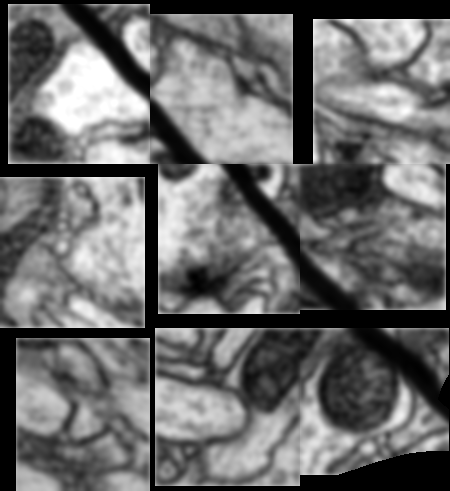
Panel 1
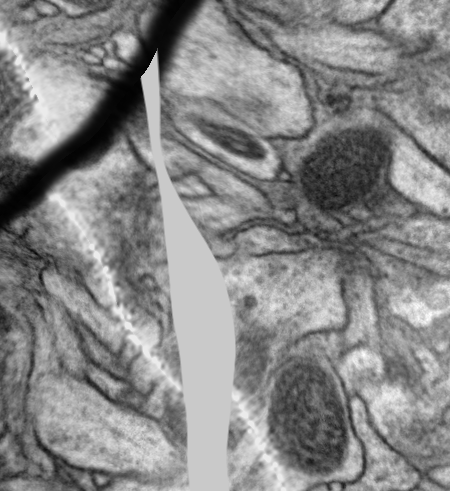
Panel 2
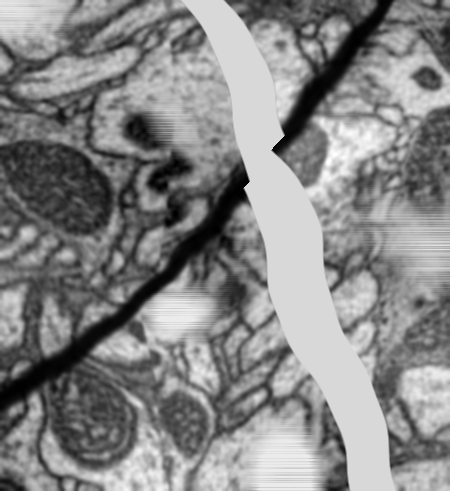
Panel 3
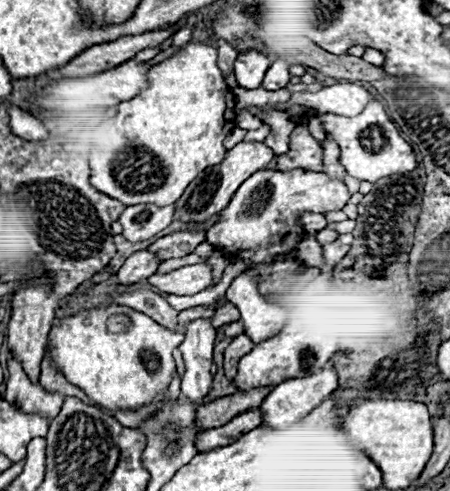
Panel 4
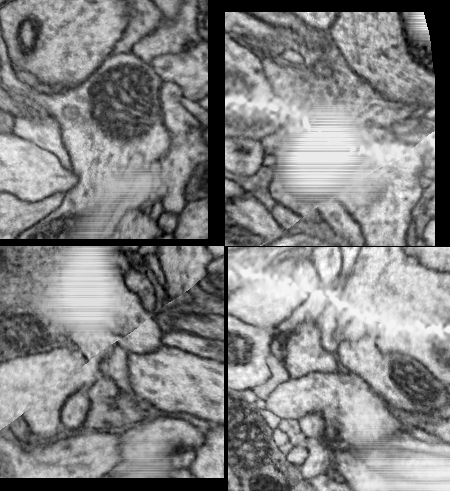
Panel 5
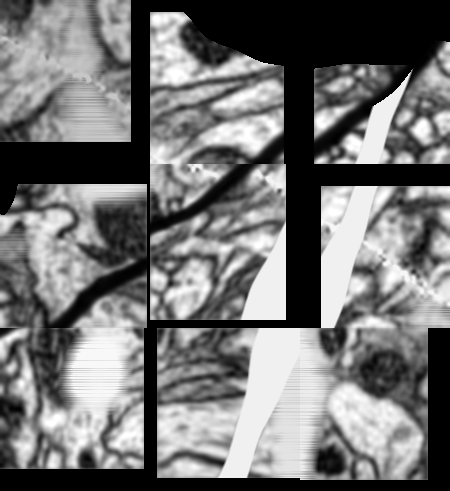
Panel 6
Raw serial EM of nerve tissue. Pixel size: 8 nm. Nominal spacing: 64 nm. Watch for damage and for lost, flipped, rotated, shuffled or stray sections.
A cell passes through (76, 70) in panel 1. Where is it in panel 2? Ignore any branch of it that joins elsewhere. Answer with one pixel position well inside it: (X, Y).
(60, 105)

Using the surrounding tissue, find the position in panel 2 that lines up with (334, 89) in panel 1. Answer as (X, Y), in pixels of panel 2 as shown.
(319, 42)

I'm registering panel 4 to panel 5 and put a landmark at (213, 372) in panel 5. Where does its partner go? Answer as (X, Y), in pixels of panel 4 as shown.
(224, 462)

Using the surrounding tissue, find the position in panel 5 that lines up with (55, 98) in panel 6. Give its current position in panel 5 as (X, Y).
(362, 84)

